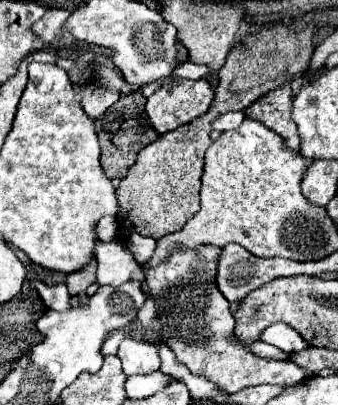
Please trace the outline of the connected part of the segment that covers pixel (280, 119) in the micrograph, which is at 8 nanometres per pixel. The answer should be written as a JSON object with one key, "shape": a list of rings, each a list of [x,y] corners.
{"shape":[[[291,84],[267,92],[263,98],[253,102],[245,114],[277,132],[291,152],[299,152],[299,134],[291,118]]]}

